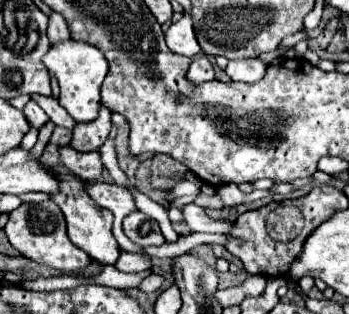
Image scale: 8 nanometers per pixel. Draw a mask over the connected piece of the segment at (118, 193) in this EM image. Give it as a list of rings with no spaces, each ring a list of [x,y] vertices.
[[[83,180],[83,188],[87,190],[87,194],[95,202],[99,202],[101,208],[113,212],[114,222],[112,232],[119,246],[129,252],[146,256],[143,253],[143,248],[129,240],[122,231],[123,218],[135,210],[133,196],[125,188],[113,186],[113,184],[105,184],[105,182],[85,182]]]

